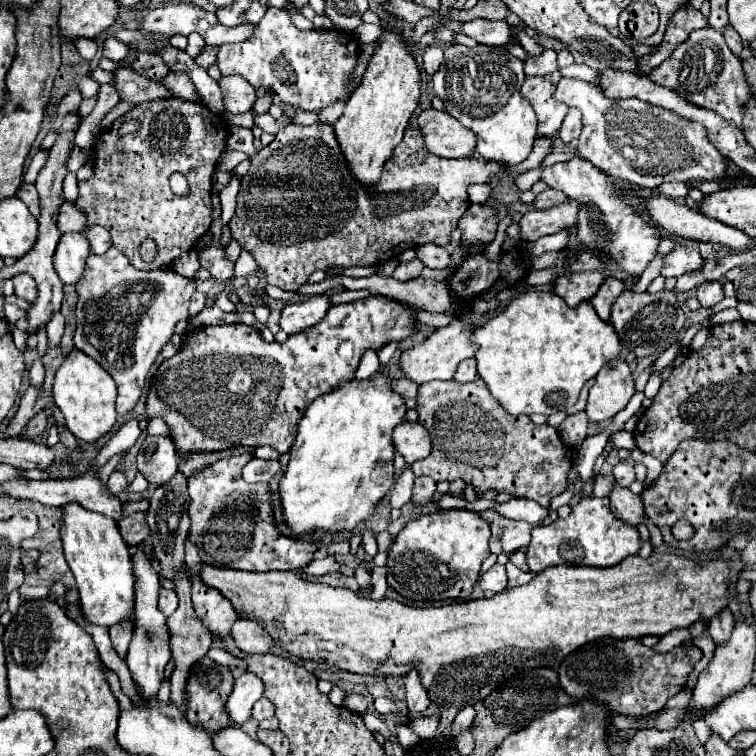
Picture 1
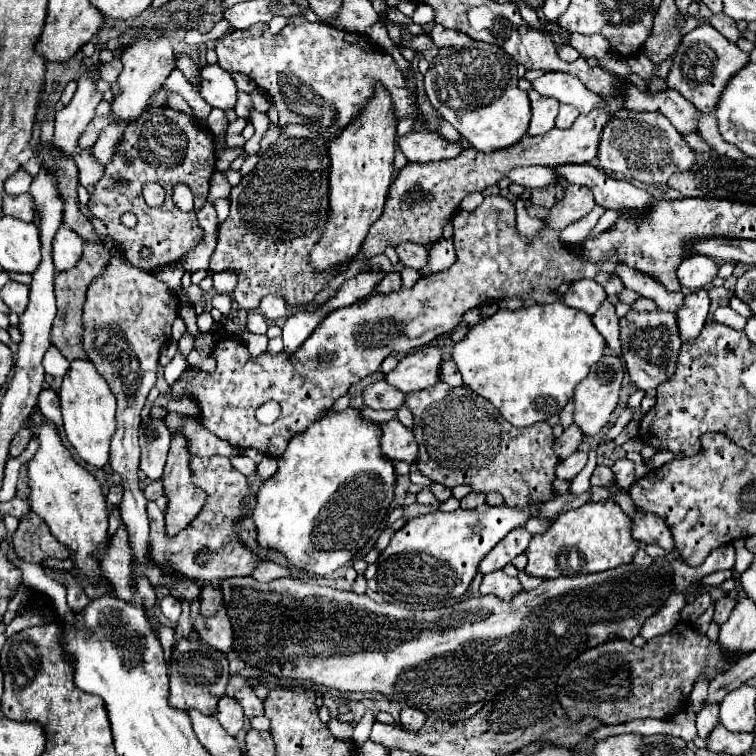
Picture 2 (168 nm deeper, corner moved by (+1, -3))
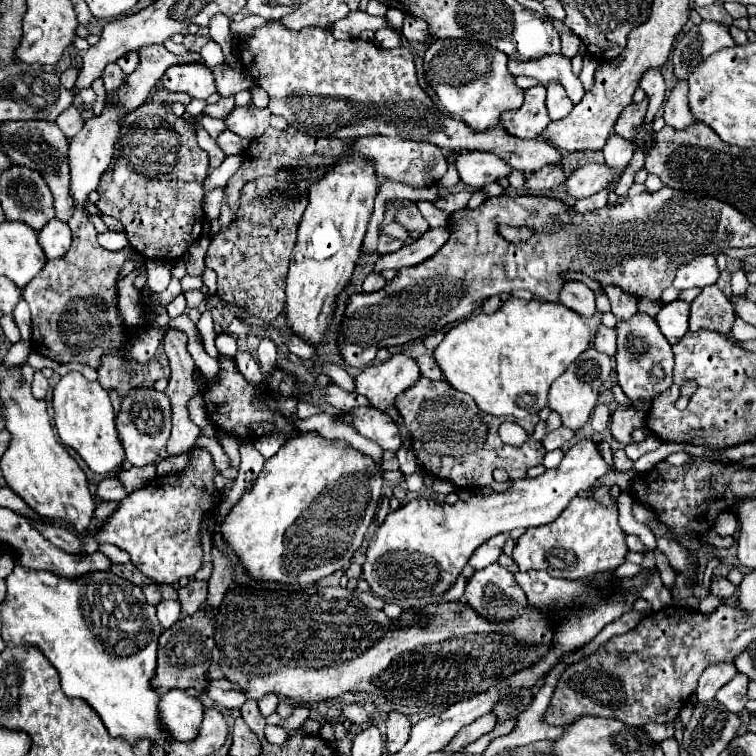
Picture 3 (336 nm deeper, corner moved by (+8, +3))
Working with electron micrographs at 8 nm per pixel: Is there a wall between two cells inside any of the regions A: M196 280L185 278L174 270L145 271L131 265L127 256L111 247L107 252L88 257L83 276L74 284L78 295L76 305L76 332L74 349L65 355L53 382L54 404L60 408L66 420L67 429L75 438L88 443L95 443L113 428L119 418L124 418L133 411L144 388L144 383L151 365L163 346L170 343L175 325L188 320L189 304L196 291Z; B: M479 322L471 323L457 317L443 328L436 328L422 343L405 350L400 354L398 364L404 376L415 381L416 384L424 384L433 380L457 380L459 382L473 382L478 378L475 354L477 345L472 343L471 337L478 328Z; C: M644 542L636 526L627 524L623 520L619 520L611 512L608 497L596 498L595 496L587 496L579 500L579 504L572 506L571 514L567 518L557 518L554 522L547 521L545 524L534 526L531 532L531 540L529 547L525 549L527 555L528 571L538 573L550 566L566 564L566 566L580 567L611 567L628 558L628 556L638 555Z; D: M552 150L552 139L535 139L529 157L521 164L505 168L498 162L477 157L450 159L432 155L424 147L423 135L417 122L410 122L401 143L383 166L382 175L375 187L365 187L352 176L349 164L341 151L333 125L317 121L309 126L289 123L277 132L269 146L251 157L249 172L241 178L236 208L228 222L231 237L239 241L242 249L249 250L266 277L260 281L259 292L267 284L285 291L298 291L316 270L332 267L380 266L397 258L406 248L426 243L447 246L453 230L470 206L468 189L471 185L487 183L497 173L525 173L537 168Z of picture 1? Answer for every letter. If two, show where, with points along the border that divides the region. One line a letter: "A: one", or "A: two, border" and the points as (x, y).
A: two, border (74, 348), (76, 347), (92, 357), (112, 377), (117, 390), (115, 411), (119, 417)
B: two, border (473, 358), (465, 358), (455, 368), (454, 378)
C: one
D: one

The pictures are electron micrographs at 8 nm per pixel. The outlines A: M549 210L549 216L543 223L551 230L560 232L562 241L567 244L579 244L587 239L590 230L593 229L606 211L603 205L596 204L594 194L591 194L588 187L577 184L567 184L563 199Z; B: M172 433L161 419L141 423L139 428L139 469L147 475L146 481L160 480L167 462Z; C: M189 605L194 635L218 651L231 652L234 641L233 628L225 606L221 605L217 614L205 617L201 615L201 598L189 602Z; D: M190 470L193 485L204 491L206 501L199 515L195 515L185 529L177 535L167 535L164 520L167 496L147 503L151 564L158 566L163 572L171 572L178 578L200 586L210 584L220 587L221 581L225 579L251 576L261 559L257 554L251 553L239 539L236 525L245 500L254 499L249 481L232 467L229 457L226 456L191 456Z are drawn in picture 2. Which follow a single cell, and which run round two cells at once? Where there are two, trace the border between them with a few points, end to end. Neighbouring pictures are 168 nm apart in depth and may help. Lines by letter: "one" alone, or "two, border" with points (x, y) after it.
A: two, border (596, 204), (586, 214), (559, 231)
B: one
C: one
D: one

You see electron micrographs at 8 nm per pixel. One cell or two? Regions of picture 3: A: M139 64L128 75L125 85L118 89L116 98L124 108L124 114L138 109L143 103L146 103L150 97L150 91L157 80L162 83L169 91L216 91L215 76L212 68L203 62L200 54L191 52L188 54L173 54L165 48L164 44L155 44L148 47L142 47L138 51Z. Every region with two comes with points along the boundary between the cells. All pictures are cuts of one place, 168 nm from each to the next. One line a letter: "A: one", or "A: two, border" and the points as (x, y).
A: two, border (202, 62), (192, 61), (173, 64), (161, 75), (162, 79)

